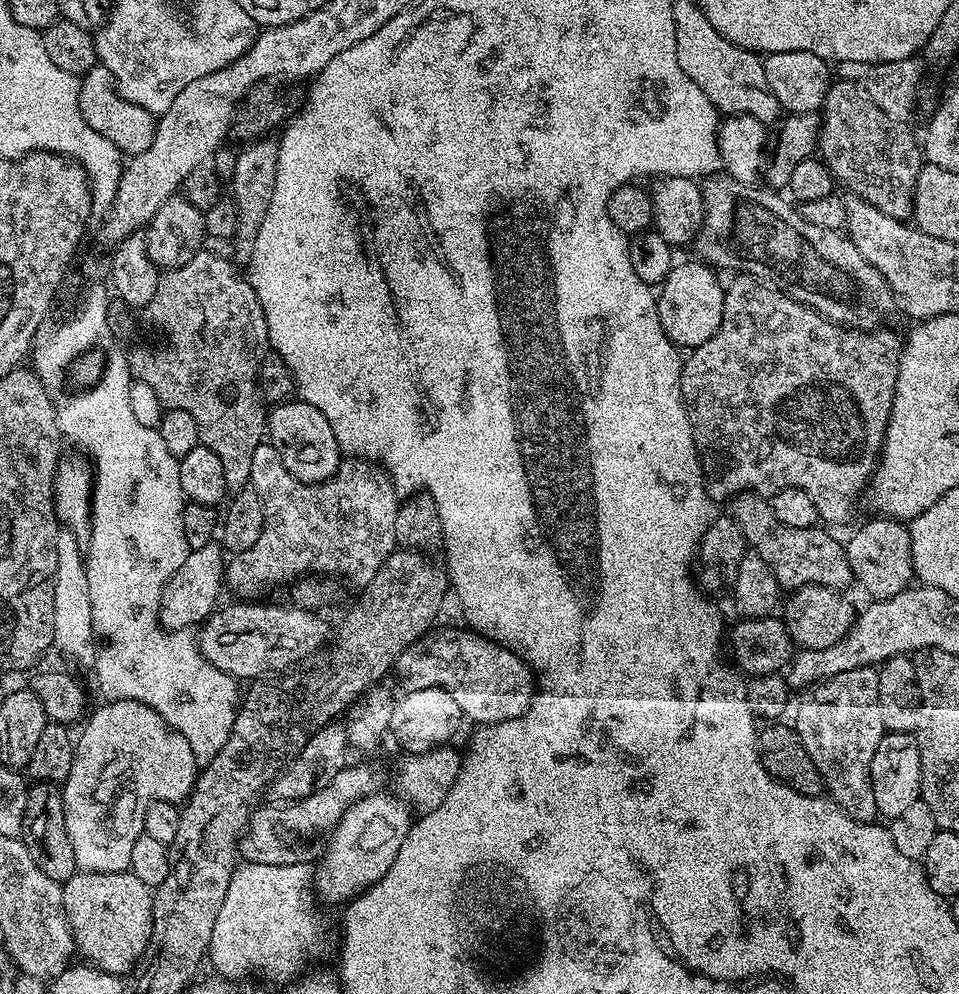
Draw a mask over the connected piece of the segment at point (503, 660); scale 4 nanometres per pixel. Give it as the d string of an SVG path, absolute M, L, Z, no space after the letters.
M444 628L441 632L425 634L409 645L394 665L394 677L404 692L426 690L427 688L446 688L450 698L458 702L461 717L477 720L477 725L501 724L503 720L512 720L528 711L534 695L534 673L515 652L503 646L497 646L487 636L464 628Z

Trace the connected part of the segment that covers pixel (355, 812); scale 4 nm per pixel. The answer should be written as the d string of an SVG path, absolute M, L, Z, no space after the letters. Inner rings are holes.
M388 790L363 796L342 814L327 837L328 849L325 852L323 849L320 869L317 867L314 872L314 892L321 901L343 905L365 892L371 884L377 884L386 870L390 870L392 859L414 823L413 813L404 812L405 805L396 804L397 797L393 796Z

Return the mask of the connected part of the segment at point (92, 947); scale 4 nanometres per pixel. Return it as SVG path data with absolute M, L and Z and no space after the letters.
M77 870L69 880L62 884L62 906L66 910L68 925L76 943L76 952L91 967L100 968L115 976L123 977L131 973L142 958L150 942L152 929L152 893L153 889L141 882L132 871L126 872L81 872Z

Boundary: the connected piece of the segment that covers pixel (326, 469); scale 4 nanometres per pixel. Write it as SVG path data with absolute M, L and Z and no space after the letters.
M293 398L275 405L267 413L267 417L267 439L274 450L278 450L286 470L290 470L294 478L307 484L320 484L323 480L329 480L340 469L342 453L334 438L334 430L330 430L330 422L326 422L326 414L322 414L322 410L305 404L299 398Z

